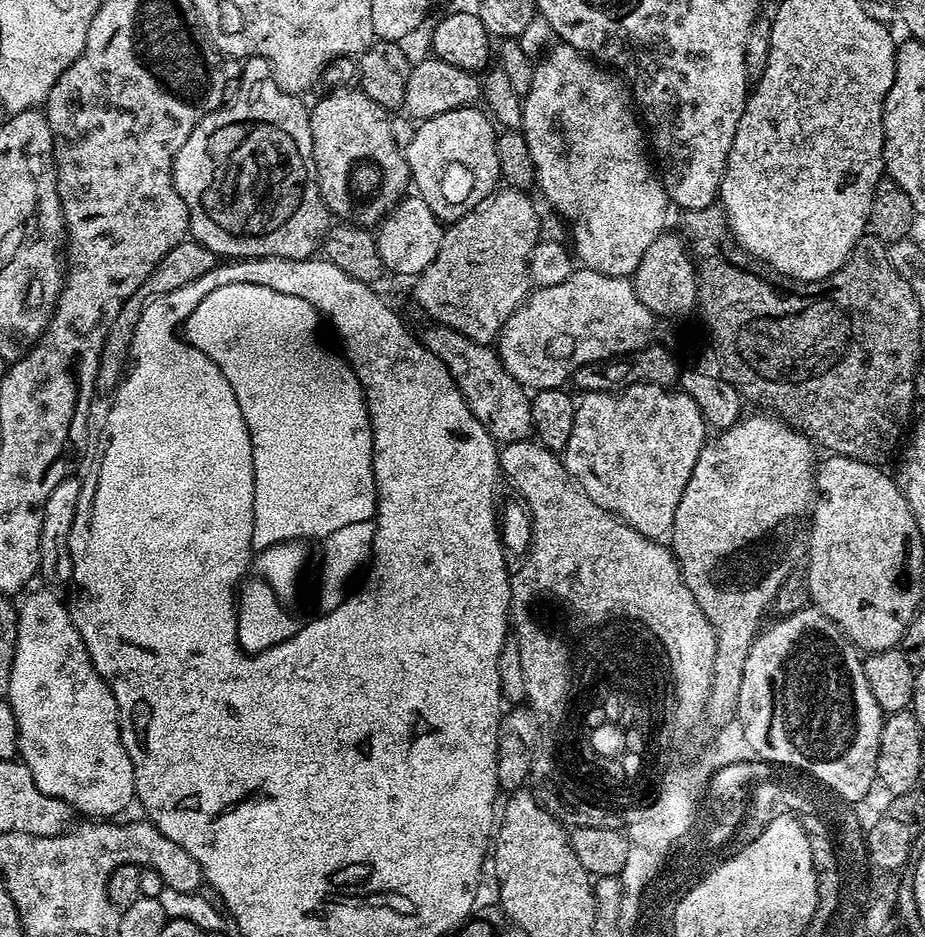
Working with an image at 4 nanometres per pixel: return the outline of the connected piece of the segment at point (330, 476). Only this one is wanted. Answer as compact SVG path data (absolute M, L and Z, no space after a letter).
M235 284L222 286L218 290L203 294L198 299L198 310L190 314L190 318L182 325L183 339L193 348L206 354L220 368L220 372L230 382L234 390L234 398L238 398L238 406L242 410L242 418L246 418L246 426L252 443L254 458L254 538L252 547L256 550L274 547L285 542L305 542L304 540L323 541L325 537L341 530L344 526L356 522L372 520L376 515L376 483L372 470L372 424L368 421L368 407L364 402L364 387L352 372L352 366L343 355L335 356L332 352L320 348L316 341L316 320L318 313L315 306L302 298L294 298L290 294L282 294L278 290L270 290L257 284Z

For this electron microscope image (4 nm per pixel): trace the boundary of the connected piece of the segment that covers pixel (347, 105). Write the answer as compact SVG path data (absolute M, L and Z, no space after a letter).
M332 90L308 113L316 180L329 213L337 221L371 229L404 199L410 188L408 157L394 146L390 116L359 90Z

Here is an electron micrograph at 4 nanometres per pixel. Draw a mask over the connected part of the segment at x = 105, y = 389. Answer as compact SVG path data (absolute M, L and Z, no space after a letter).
M185 238L182 242L178 242L178 246L174 246L174 250L167 252L156 263L154 270L150 270L146 282L142 282L139 292L130 294L130 298L126 298L122 310L118 310L118 318L114 318L114 322L106 334L102 354L98 362L98 374L96 375L96 390L101 397L103 395L105 398L111 397L116 389L120 387L120 381L126 375L126 369L129 367L130 357L132 356L134 334L138 330L138 322L140 321L141 298L143 296L144 298L151 298L162 294L170 294L171 292L183 293L183 288L188 288L191 284L193 287L202 278L202 274L210 274L210 270L214 270L217 263L218 257L214 250L202 246L191 238Z

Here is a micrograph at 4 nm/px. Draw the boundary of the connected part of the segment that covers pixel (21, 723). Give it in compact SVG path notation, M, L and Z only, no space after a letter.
M29 591L23 597L23 599L25 598L24 605L22 603L19 605L18 615L16 617L16 653L14 654L14 662L12 663L12 673L10 674L10 686L8 687L6 702L14 710L14 718L18 722L18 756L22 763L28 767L30 774L34 774L34 782L38 782L38 790L42 790L42 794L53 796L62 802L66 802L77 813L85 812L88 815L85 817L88 818L116 818L119 817L116 815L131 800L134 800L136 796L134 766L130 762L130 754L126 754L126 746L122 742L122 734L120 733L120 712L116 709L114 694L108 689L107 682L103 680L98 674L98 670L92 664L90 654L86 650L86 646L82 642L82 638L72 621L69 605L65 601L63 604L52 593L55 591L44 591L48 592Z

